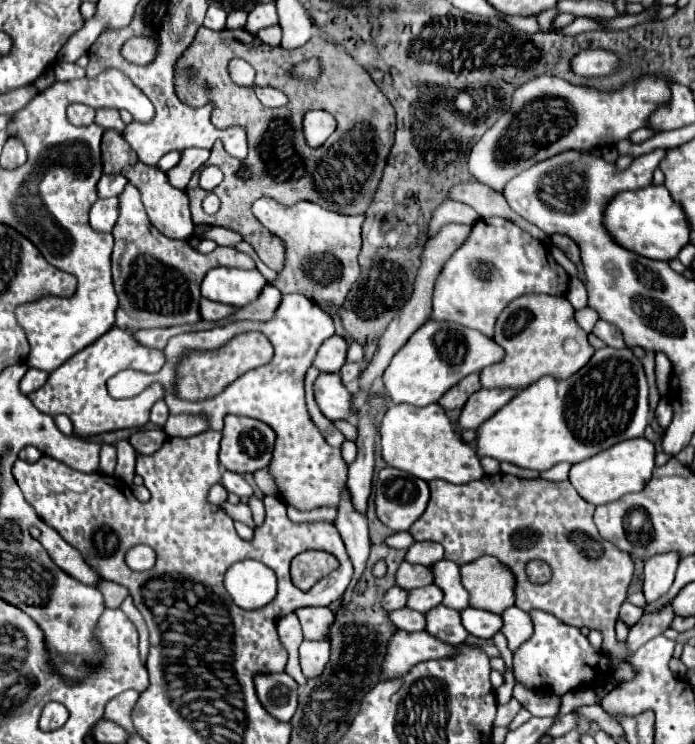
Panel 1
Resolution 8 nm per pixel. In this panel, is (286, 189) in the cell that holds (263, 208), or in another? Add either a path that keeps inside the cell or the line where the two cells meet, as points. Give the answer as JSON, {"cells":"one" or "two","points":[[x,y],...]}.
{"cells":"two","points":[[275,234],[269,232],[253,214],[252,205],[259,198],[274,198],[283,206],[293,206],[293,204],[302,201],[311,202]]}

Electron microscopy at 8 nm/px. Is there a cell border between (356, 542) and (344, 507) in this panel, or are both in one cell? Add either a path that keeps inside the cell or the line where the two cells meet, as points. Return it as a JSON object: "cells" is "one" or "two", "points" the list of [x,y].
{"cells":"one","points":[[347,527]]}

